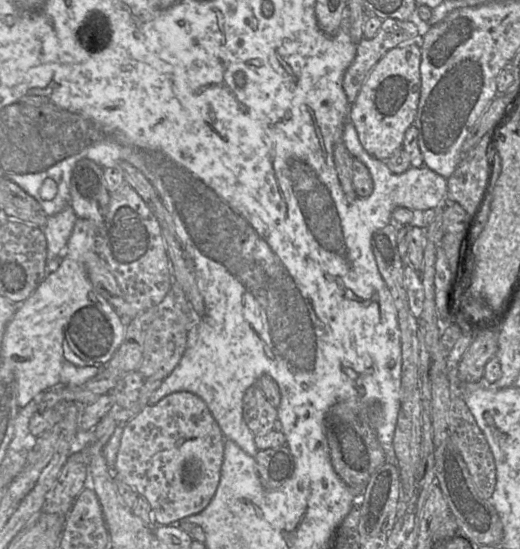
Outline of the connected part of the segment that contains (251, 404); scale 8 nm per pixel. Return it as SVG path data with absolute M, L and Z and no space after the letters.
M249 386L243 396L242 411L244 421L253 435L280 429L278 409L273 407L258 386Z

